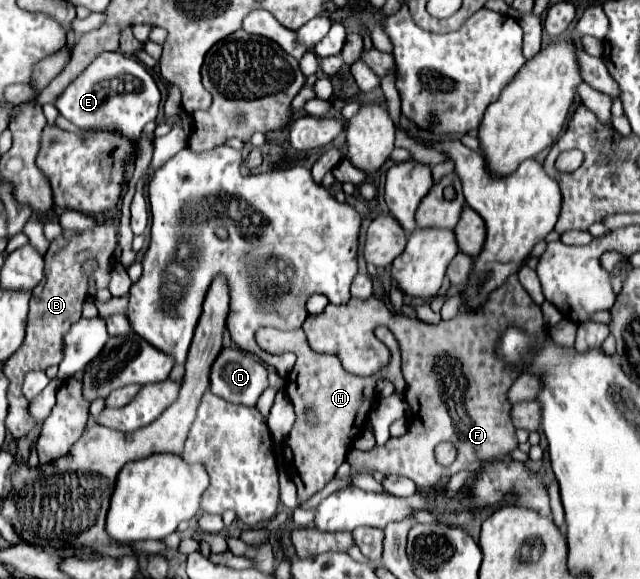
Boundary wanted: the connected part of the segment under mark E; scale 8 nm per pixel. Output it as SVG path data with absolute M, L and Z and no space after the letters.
M108 51L96 55L96 59L58 95L56 109L60 111L60 117L56 119L56 125L78 133L80 129L114 129L136 141L142 129L148 133L156 129L156 123L148 121L156 119L160 111L160 99L162 97L152 75L138 59L126 57L120 51Z

